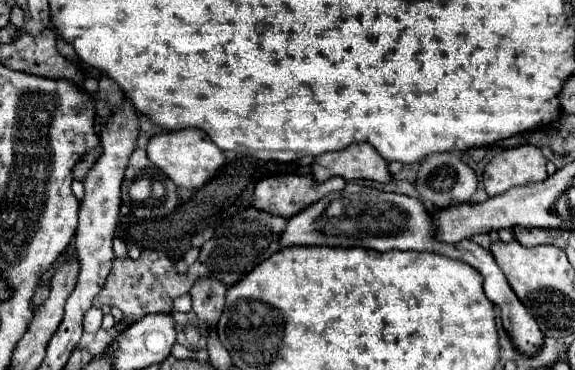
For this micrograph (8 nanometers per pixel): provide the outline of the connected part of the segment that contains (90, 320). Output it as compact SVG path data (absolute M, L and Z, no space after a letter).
M90 307L88 313L84 315L84 331L86 333L96 333L102 323L102 311L98 307Z

